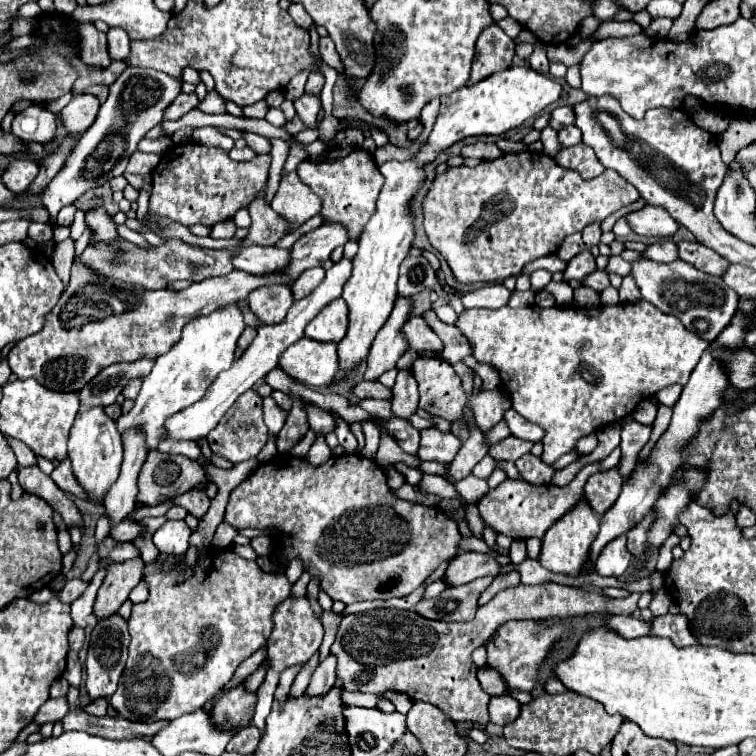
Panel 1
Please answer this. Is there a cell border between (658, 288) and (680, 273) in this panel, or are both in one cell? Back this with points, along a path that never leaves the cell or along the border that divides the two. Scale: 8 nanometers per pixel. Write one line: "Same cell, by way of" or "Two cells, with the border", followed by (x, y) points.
Same cell, by way of (668, 281)

